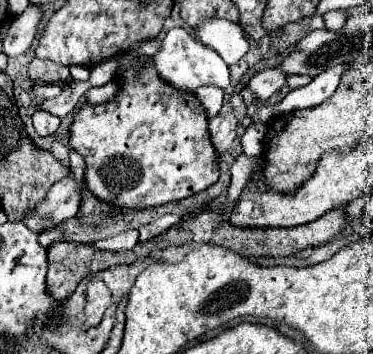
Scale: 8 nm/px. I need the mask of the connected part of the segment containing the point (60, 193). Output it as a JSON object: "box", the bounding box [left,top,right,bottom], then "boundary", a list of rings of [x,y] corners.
{"box":[24,151,86,233],"boundary":[[[70,151],[70,175],[58,181],[46,195],[46,199],[38,205],[36,215],[28,217],[24,225],[30,229],[38,229],[38,233],[44,227],[46,219],[52,219],[54,225],[60,225],[62,221],[76,217],[82,203],[82,187],[84,187],[84,175],[86,175],[86,161],[80,153]]]}

